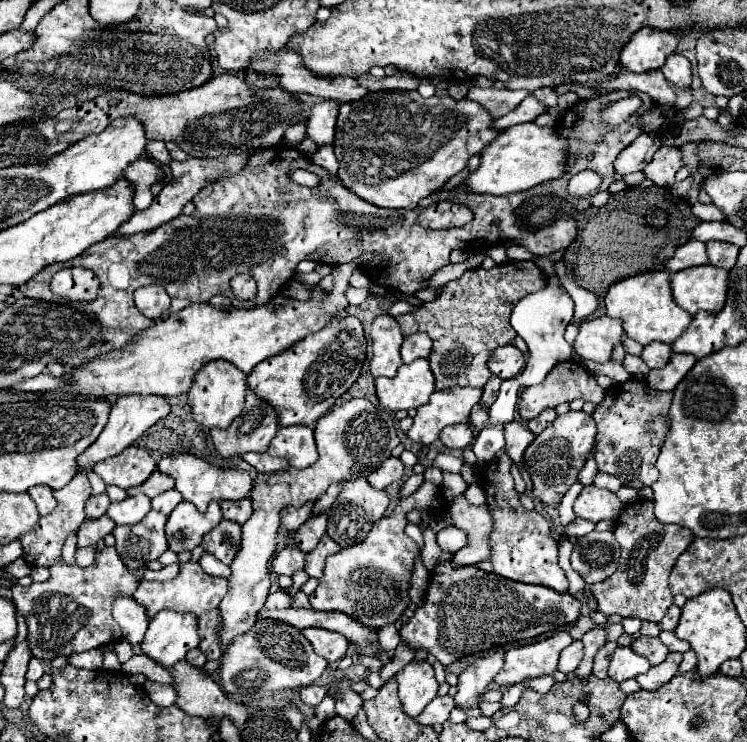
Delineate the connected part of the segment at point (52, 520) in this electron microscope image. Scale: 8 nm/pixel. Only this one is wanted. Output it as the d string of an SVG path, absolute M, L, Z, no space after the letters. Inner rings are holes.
M77 474L67 486L55 490L55 500L57 500L55 510L47 516L41 516L37 526L31 532L21 536L21 544L23 544L21 558L29 566L51 566L61 556L61 548L63 548L67 536L77 532L77 528L85 520L85 502L89 496L91 496L91 484L85 474Z

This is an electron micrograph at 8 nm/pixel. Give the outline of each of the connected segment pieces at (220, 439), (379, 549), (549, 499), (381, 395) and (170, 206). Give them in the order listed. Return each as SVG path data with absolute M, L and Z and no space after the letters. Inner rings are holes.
M247 386L247 400L245 400L243 412L231 422L229 428L225 428L225 430L213 428L211 436L213 436L213 444L219 450L219 454L223 458L229 458L229 456L235 456L235 454L245 454L245 452L265 452L267 446L269 446L269 442L277 434L277 430L279 430L279 420L277 420L275 408L267 400L259 398Z
M425 480L417 492L403 498L393 514L381 518L373 524L371 534L345 550L339 550L337 554L327 558L325 574L319 580L317 590L309 596L309 602L315 610L327 610L327 612L343 612L361 622L367 628L379 630L387 624L397 622L399 616L407 610L411 598L411 570L415 564L415 558L419 556L419 546L405 534L407 526L407 514L411 510L427 510L429 514L437 514L447 508L447 502L441 494L441 486Z
M569 410L563 416L557 416L551 426L547 426L539 436L535 436L533 444L525 450L525 466L533 480L533 496L543 504L559 504L569 486L577 480L579 470L585 464L587 454L595 442L595 422L591 414Z
M427 360L401 364L393 378L375 378L377 400L389 410L423 406L433 394L435 378Z
M253 150L243 152L243 154L237 154L237 156L229 154L229 156L205 158L205 160L199 160L199 158L187 158L185 162L171 162L171 164L169 164L171 182L167 182L167 184L161 188L161 192L159 192L159 196L155 196L151 208L149 208L149 210L143 210L143 212L137 210L137 212L131 216L131 220L125 222L117 232L119 232L119 234L151 232L151 230L155 230L157 226L161 226L161 224L165 224L165 222L177 218L177 216L181 214L183 206L185 206L187 202L191 202L193 196L195 196L201 188L209 186L211 182L217 182L221 176L233 176L233 174L239 174L239 172L243 170L243 166L245 166L245 162L247 162L247 158L249 158L251 152L253 152Z

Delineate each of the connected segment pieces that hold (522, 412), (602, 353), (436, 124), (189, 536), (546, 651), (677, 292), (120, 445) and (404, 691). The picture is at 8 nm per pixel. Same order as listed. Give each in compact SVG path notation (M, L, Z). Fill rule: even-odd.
M567 360L567 362L557 364L557 366L547 374L547 378L545 378L541 384L525 388L525 390L521 392L521 398L519 398L517 408L519 408L519 416L521 416L523 420L531 420L531 418L535 418L541 410L545 410L545 408L555 408L557 404L561 404L561 402L571 402L571 400L575 400L575 398L581 398L581 400L593 402L593 404L601 404L603 398L605 398L605 390L601 390L601 386L595 382L595 376L589 374L589 372L583 368L583 364L579 364L579 362L575 362L575 360Z
M603 316L595 320L587 320L579 326L579 334L575 338L575 352L583 360L607 362L613 346L621 340L623 326L615 318Z
M417 90L403 92L373 92L369 98L357 102L343 102L335 130L335 154L339 160L341 182L359 194L363 200L379 208L417 208L421 198L427 198L435 190L461 172L469 158L481 154L491 140L501 134L493 130L495 118L473 100L453 100L449 94L435 94L423 98Z
M181 502L171 512L167 526L165 526L169 550L177 554L183 550L193 550L195 546L201 544L203 536L219 524L221 518L223 514L217 502L211 502L205 514L199 512L191 502Z
M557 632L541 642L507 650L505 664L501 672L495 676L495 684L505 688L519 684L525 678L553 674L557 670L557 660L561 650L567 648L571 642L573 638L567 632Z
M705 264L673 272L669 282L675 304L693 316L699 310L717 312L723 308L729 272Z
M119 396L111 408L107 426L103 428L99 438L79 456L79 460L77 460L79 466L83 468L83 472L89 472L99 460L105 460L109 456L117 456L127 446L131 446L147 428L151 428L161 418L165 418L169 412L171 412L171 406L163 396Z
M411 660L395 674L395 680L399 684L399 698L403 708L411 718L421 714L421 710L437 696L439 684L435 680L433 666L427 660Z

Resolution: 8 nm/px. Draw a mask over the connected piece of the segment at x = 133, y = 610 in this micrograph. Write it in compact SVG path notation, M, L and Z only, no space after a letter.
M117 594L113 600L113 618L121 626L125 640L131 644L139 644L147 630L147 610L133 596Z

